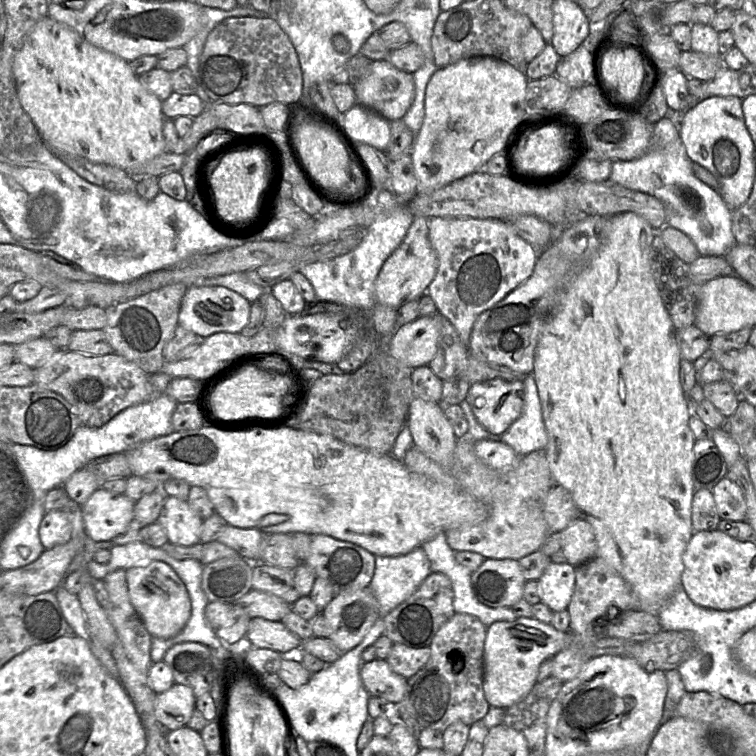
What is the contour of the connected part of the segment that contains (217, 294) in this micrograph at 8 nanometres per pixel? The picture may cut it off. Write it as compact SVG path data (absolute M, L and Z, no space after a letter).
M188 286L178 315L178 325L192 331L200 338L214 333L240 333L247 325L251 303L240 294L223 286Z

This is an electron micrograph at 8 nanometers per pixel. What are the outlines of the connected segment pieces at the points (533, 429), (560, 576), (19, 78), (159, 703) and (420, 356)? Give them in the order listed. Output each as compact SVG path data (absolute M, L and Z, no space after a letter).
M533 374L526 375L523 383L522 413L501 435L501 440L512 447L519 456L545 449L548 442L538 388Z
M551 562L538 582L541 602L553 612L566 610L575 589L576 568L568 562Z
M50 16L40 20L27 35L22 46L16 53L12 70L16 82L18 98L23 109L36 126L43 142L55 155L69 154L73 157L87 159L93 163L108 164L128 171L140 169L147 162L167 151L163 136L165 117L161 109L162 101L142 85L139 76L134 73L129 62L91 44L69 25L56 21Z
M174 683L167 691L156 694L154 714L166 730L186 726L195 708L195 695L188 686Z
M419 316L413 322L396 329L388 339L386 351L414 369L430 363L437 352L438 339L437 316Z

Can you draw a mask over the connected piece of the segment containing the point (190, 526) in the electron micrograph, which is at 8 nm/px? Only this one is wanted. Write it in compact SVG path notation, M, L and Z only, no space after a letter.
M166 496L157 522L165 529L171 544L192 546L200 543L204 521L191 509L187 501Z

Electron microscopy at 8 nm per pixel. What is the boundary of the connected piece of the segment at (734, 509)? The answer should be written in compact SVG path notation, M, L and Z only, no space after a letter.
M727 476L712 489L717 512L721 519L746 521L747 505L739 486Z

